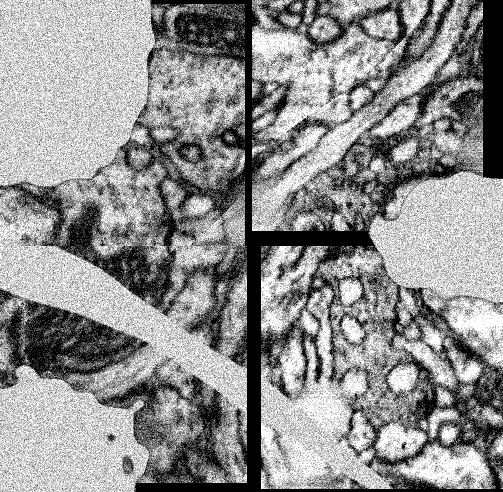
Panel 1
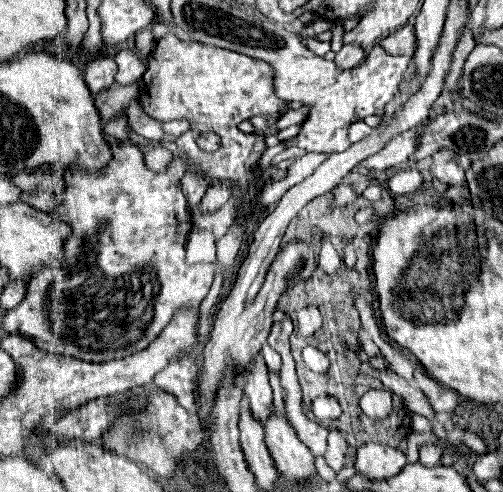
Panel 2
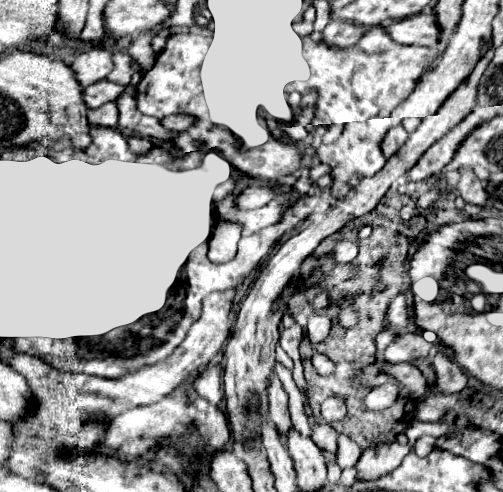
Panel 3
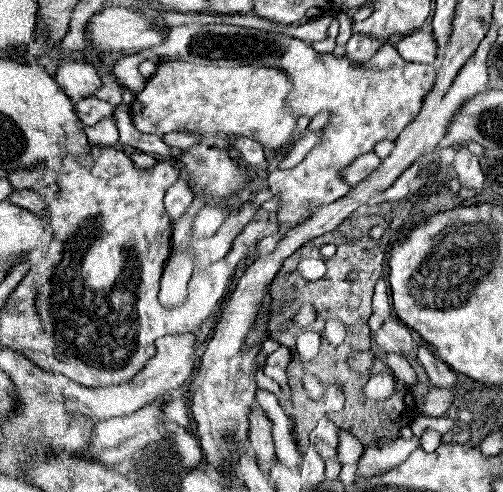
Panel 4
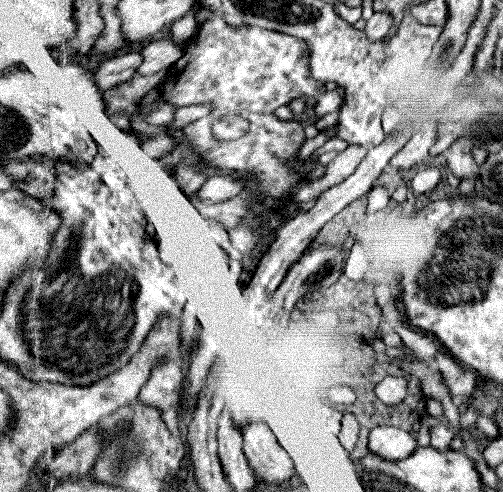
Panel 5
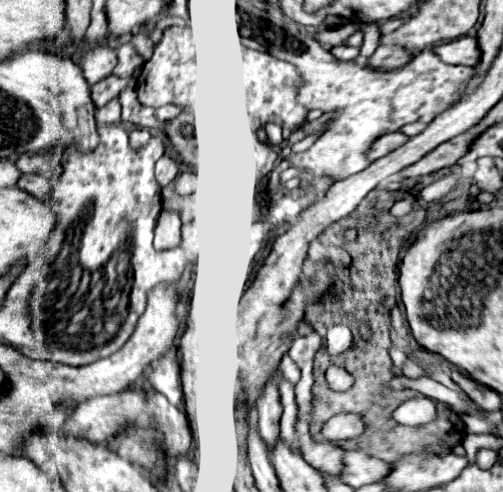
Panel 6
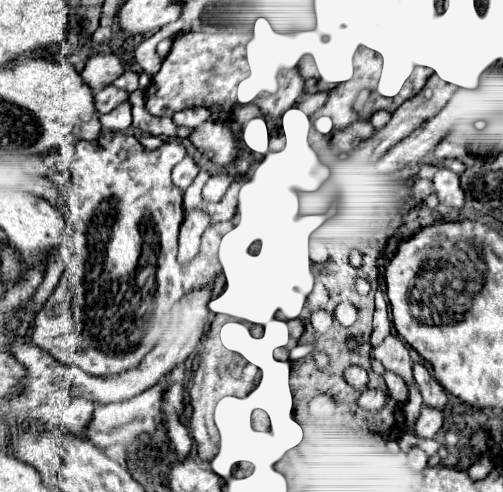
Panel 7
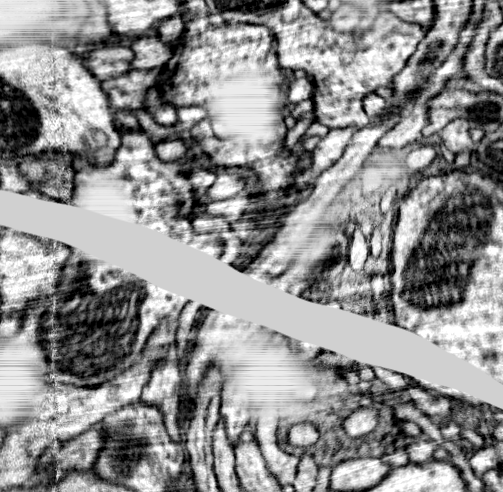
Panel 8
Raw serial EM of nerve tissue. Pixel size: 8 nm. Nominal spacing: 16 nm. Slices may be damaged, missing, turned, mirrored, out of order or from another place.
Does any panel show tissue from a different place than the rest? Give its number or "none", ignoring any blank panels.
none

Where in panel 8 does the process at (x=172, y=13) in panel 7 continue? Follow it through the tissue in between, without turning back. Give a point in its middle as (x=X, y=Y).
(x=139, y=2)

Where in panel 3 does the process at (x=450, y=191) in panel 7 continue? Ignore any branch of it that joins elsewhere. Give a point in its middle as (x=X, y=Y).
(x=471, y=187)

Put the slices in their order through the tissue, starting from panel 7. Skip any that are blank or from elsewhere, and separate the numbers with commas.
7, 4, 3, 6, 1, 2, 5, 8

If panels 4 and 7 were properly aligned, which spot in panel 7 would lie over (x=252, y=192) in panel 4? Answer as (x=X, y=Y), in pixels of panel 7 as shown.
(x=251, y=162)

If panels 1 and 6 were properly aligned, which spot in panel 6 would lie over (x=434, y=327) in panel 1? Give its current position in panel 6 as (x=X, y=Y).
(x=435, y=365)

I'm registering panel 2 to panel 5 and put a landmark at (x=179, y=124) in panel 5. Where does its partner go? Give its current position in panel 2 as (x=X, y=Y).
(x=169, y=138)

